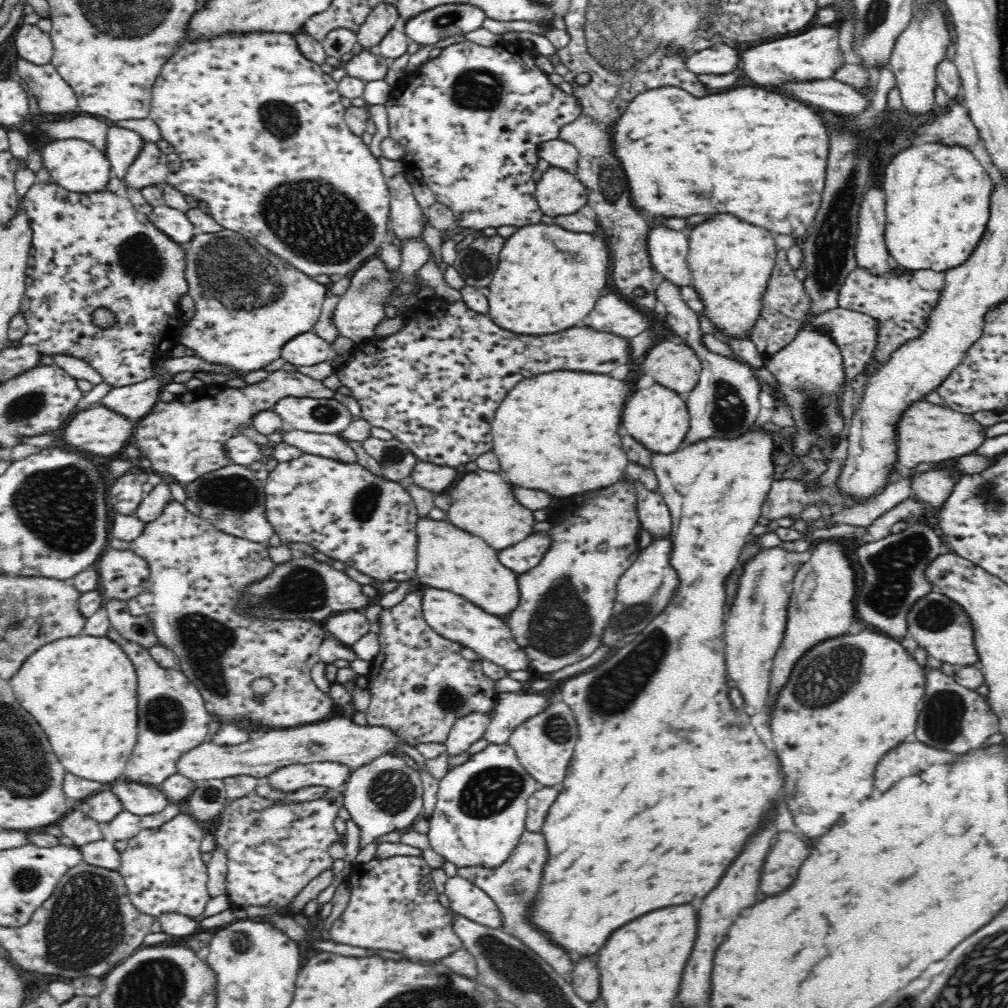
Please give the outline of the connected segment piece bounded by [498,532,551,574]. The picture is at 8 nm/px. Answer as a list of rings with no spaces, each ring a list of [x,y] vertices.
[[[532,534],[526,540],[514,544],[512,548],[500,550],[498,556],[506,568],[522,574],[534,568],[550,550],[551,540],[546,534]]]

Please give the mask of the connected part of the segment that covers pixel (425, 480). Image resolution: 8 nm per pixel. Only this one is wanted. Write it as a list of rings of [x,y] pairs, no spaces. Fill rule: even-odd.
[[[421,461],[411,470],[410,477],[416,485],[440,494],[447,492],[450,484],[456,480],[456,470]]]

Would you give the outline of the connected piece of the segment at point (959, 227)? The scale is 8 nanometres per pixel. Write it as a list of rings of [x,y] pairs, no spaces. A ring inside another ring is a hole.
[[[920,140],[898,152],[884,172],[886,246],[892,258],[896,258],[900,266],[914,271],[932,269],[942,272],[964,264],[986,230],[994,186],[974,154],[960,144],[949,146]]]

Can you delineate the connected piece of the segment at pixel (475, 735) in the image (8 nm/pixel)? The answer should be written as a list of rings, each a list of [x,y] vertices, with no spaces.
[[[474,712],[456,720],[444,744],[448,756],[460,756],[462,752],[466,752],[474,742],[484,736],[488,724],[489,716],[481,712]]]

